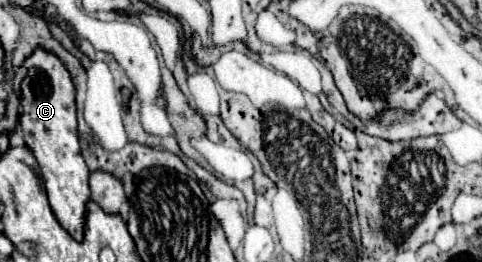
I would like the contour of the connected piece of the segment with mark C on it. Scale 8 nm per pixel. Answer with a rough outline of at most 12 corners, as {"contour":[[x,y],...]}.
{"contour":[[40,47],[24,59],[20,125],[56,219],[82,239],[90,169],[76,89]]}

